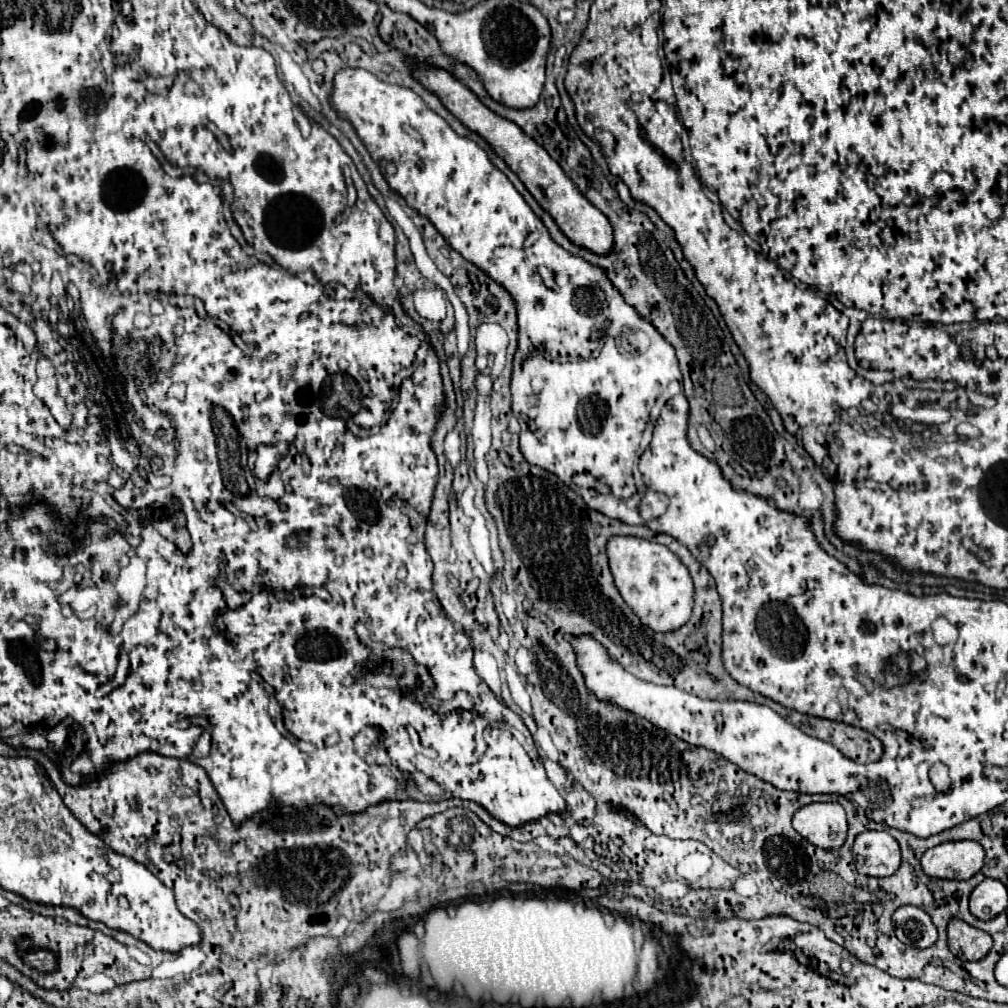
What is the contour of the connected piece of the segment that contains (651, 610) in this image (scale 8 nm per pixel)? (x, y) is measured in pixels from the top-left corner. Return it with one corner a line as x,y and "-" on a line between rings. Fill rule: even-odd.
613,537
607,543
607,555
617,589
643,625
659,633
669,633
689,621
693,609
693,581
675,553
655,541

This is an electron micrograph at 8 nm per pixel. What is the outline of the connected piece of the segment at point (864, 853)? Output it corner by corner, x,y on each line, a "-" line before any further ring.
865,831
853,843
855,867
861,875
889,877
901,865
899,843
887,831

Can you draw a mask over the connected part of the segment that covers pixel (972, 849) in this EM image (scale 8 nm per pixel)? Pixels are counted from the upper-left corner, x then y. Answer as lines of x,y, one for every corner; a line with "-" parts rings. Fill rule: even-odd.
947,841
921,857
921,867
937,879
971,879
981,871
985,851
977,841

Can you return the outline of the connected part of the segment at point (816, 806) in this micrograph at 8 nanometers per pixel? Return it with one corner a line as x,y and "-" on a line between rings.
811,803
793,815
793,829
821,849
839,849
847,839
847,817
839,803

